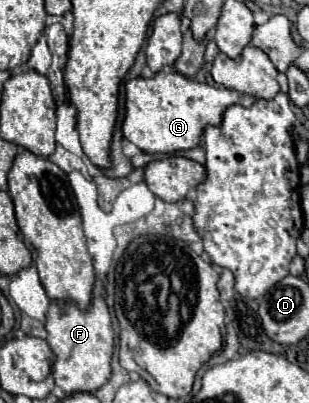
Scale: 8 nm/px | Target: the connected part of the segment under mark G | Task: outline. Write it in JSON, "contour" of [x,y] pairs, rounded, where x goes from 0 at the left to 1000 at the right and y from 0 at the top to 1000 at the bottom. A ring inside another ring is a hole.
{"contour":[[[511,176],[485,196],[434,196],[408,206],[408,295],[401,340],[472,380],[570,380],[628,370],[673,310],[718,305],[718,285],[744,261],[809,266],[828,246],[731,216],[686,216],[634,196],[602,196],[570,176]]]}

